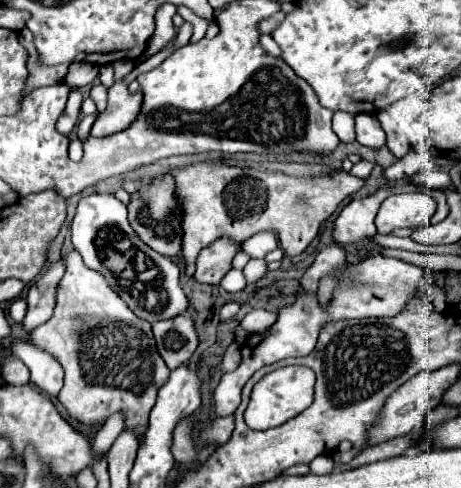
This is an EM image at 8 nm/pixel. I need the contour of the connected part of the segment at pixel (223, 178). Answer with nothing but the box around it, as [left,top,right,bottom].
[169,162,365,276]

